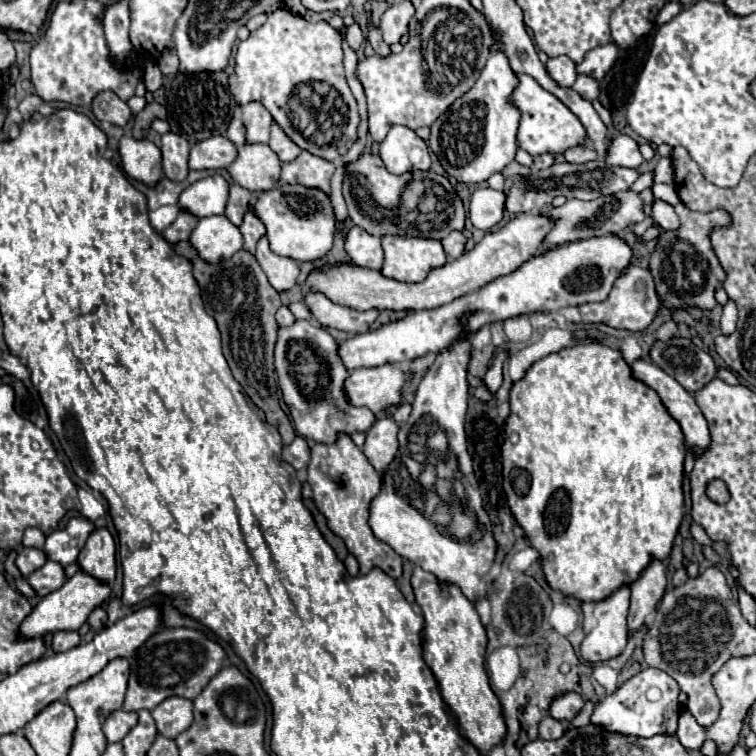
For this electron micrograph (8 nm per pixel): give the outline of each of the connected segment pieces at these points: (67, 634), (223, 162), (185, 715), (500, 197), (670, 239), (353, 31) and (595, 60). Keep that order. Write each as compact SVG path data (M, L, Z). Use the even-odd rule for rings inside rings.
M72 630L56 632L54 634L54 640L52 640L54 652L66 652L66 650L78 646L78 644L80 644L80 634L78 632L72 632Z
M212 136L210 140L202 140L192 146L190 150L190 170L218 170L218 168L228 168L238 156L236 146L226 138L226 136Z
M170 696L152 710L152 716L156 720L158 732L176 738L192 724L192 702L182 696Z
M478 186L470 198L468 216L472 224L480 230L490 230L502 220L504 214L504 192L492 190L488 186Z
M684 204L676 206L676 214L680 216L680 222L682 222L680 230L662 232L658 238L658 246L652 252L652 260L650 260L650 272L654 276L658 296L666 306L674 306L674 308L698 306L702 310L710 310L716 304L714 290L722 284L724 270L712 250L708 232L714 226L728 224L730 218L726 216L726 212L710 212L710 214L690 212L690 208L686 208ZM708 256L710 256L710 270L708 270Z
M356 22L350 24L350 26L346 26L346 34L344 34L344 38L346 38L346 42L348 42L348 46L350 46L352 50L358 50L358 48L362 46L362 42L364 42L362 30L360 30L360 26L358 26Z
M608 42L604 46L598 46L594 50L590 50L584 56L584 62L576 66L578 72L586 72L588 76L594 76L596 80L602 80L602 76L612 68L614 60L618 58L620 48L614 42Z

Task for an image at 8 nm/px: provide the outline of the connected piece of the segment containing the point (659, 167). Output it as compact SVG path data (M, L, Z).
M660 158L660 162L656 164L656 172L660 176L654 178L654 182L664 182L664 184L672 184L674 176L672 176L672 160L670 158Z

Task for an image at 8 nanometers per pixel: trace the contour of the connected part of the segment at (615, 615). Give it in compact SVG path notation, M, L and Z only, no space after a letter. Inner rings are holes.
M628 584L620 586L608 598L598 600L594 608L596 626L582 642L582 658L584 660L608 660L618 656L626 646L628 636L628 604L630 604L630 588Z

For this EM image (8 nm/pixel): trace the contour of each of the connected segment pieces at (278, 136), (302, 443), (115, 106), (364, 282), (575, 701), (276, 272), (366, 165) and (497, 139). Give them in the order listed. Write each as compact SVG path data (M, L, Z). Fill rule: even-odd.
M272 124L272 134L270 134L270 142L268 146L278 154L280 162L294 162L300 154L300 148L282 132L282 128L278 128L278 124Z
M302 436L294 438L294 444L288 444L282 448L282 458L292 464L296 470L306 468L308 460L310 460L310 448L306 444L306 440Z
M100 92L92 100L92 112L100 122L110 122L114 126L126 126L132 118L132 112L124 100L114 92Z
M532 210L522 212L516 218L512 218L508 224L504 224L496 232L488 232L472 252L462 254L454 262L448 262L442 268L436 268L430 272L430 276L424 282L418 284L406 284L398 280L384 278L380 272L362 268L356 264L344 264L344 262L326 262L320 268L314 268L308 278L304 280L304 286L308 292L320 292L334 304L364 312L364 310L432 310L442 304L448 304L460 296L478 292L482 286L494 282L500 276L506 276L520 268L524 262L528 262L532 256L538 254L538 248L544 244L544 238L554 228L554 220Z
M566 692L554 698L554 702L550 704L550 714L560 722L570 722L582 710L582 704L584 700L576 692Z
M266 236L258 242L256 260L262 266L262 270L266 272L268 282L274 286L276 292L290 290L298 282L300 268L296 266L296 262L290 260L290 258L284 258L284 256L278 256L278 254L270 252Z
M364 154L356 162L352 162L344 176L344 200L348 206L348 216L356 226L366 230L372 236L404 236L404 238L432 238L442 240L452 230L464 230L464 204L460 196L456 194L454 186L448 178L434 174L432 170L424 172L428 174L428 182L418 182L412 178L410 172L406 174L390 174L380 160L380 156ZM416 218L420 218L420 224L412 224Z
M492 30L492 38L494 44L490 46L490 56L480 78L464 96L460 96L450 106L450 112L444 112L432 124L432 134L428 140L444 170L458 182L466 184L480 184L486 182L490 174L502 172L504 166L514 160L518 148L516 132L522 114L510 102L512 92L518 86L518 76L510 68L502 38L496 30Z

